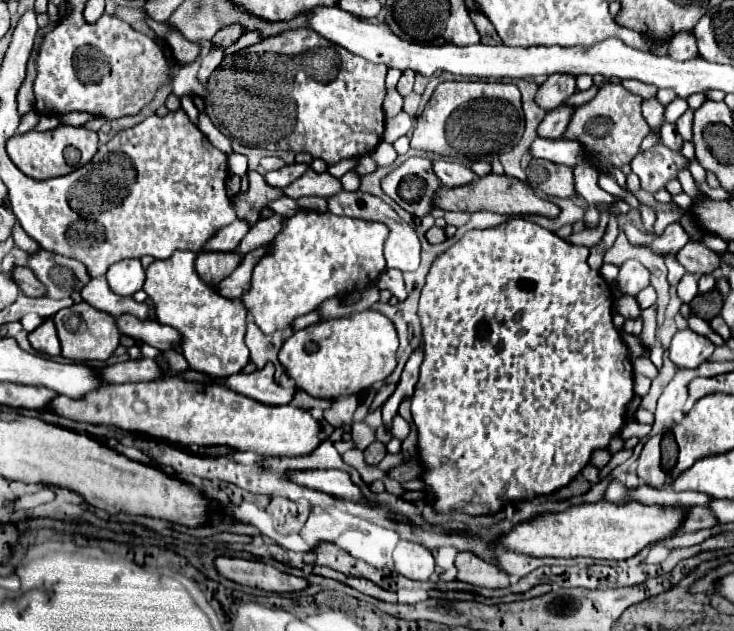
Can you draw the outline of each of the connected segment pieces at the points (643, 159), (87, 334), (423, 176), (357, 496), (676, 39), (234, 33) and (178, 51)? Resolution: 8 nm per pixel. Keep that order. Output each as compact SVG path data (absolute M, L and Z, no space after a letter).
M662 143L654 145L646 153L638 153L632 159L632 171L640 177L642 189L648 193L656 193L658 189L664 189L666 181L674 179L678 169L688 167L690 161L682 157L682 153L670 151Z
M84 301L58 311L58 315L54 315L54 323L62 345L62 357L72 361L106 361L116 351L120 341L120 329L116 327L116 319L86 305Z
M424 157L406 159L382 179L382 191L414 217L430 213L434 191L438 189L438 177L430 171L430 159Z
M334 469L294 471L294 475L290 475L290 479L294 479L294 483L300 483L300 485L306 485L312 489L320 489L332 497L362 501L360 489L350 481L350 475L344 471L334 471Z
M678 33L668 43L668 55L672 59L696 59L696 39L692 33Z
M238 25L238 27L224 27L224 29L220 29L220 31L214 35L212 45L214 45L214 47L228 47L228 45L236 43L236 39L238 39L240 35L242 35L240 25Z
M148 21L150 29L162 37L170 49L172 49L172 57L176 59L176 63L182 67L182 65L190 65L196 61L196 57L200 55L200 47L196 43L190 43L180 31L172 29L172 27L166 27L166 25L160 25L156 21Z

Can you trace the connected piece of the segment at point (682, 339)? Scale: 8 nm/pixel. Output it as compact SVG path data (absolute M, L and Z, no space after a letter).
M690 329L678 331L668 347L670 361L680 369L696 369L700 363L708 361L714 351L714 343Z

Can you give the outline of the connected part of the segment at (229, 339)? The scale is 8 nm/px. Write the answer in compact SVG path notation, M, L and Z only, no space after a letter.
M176 251L170 259L154 261L146 269L144 291L156 305L158 321L170 325L182 335L182 353L194 371L228 377L240 373L248 359L245 343L247 312L239 299L220 297L218 291L206 285L194 267L196 253Z

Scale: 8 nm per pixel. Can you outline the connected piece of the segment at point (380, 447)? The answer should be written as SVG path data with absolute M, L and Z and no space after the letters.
M372 443L366 451L364 451L364 459L368 465L378 465L386 455L386 445L384 443Z

